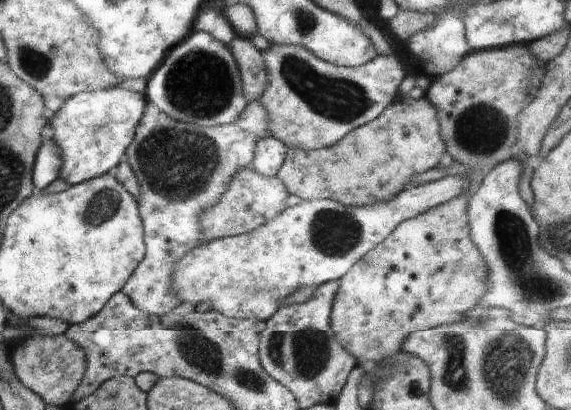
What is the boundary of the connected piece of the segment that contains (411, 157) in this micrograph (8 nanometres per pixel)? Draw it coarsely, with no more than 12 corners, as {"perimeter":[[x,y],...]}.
{"perimeter":[[427,99],[393,101],[337,145],[287,149],[300,200],[392,199],[446,159]]}

